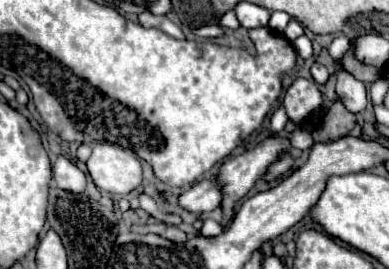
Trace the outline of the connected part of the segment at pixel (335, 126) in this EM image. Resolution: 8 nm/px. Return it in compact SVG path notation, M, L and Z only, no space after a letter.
M333 102L333 106L323 116L323 122L317 130L313 130L315 142L329 142L347 136L355 128L355 114L349 112L341 102Z

